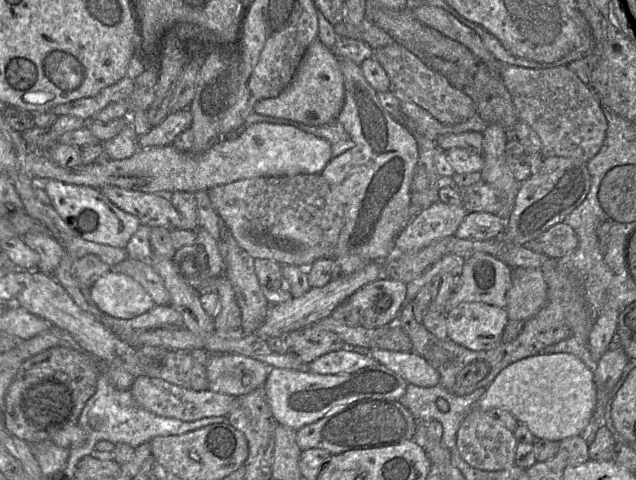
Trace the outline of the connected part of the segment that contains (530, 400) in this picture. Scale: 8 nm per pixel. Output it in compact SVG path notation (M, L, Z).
M569 353L537 354L520 359L505 369L486 388L474 408L490 411L500 408L510 412L519 424L528 427L536 440L560 442L584 433L596 406L596 386L593 371L578 357Z

